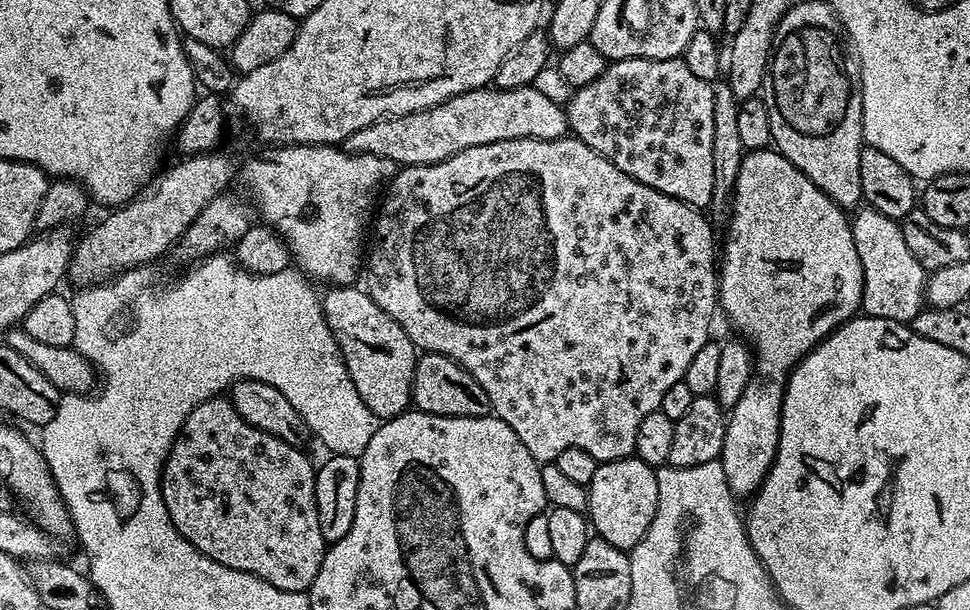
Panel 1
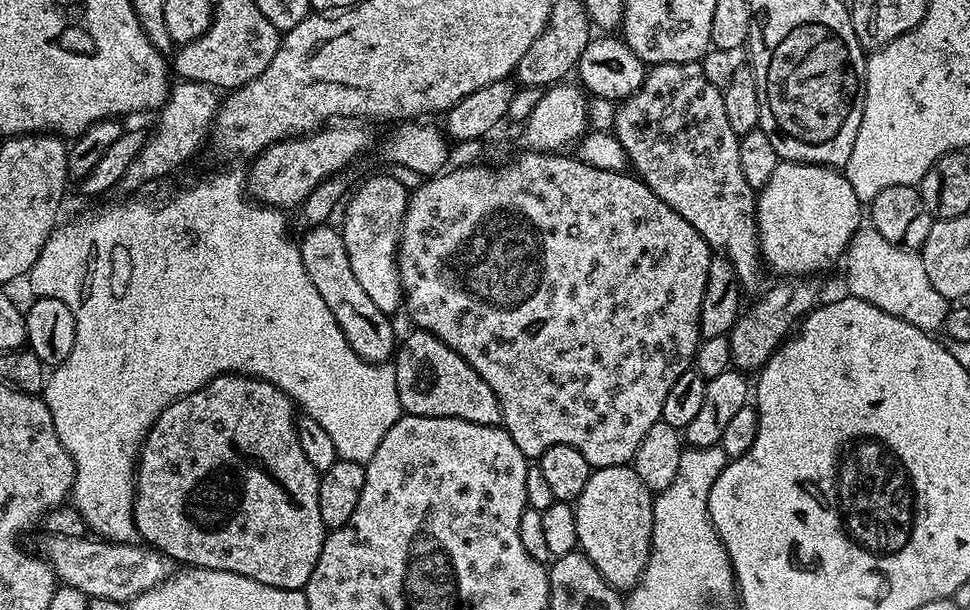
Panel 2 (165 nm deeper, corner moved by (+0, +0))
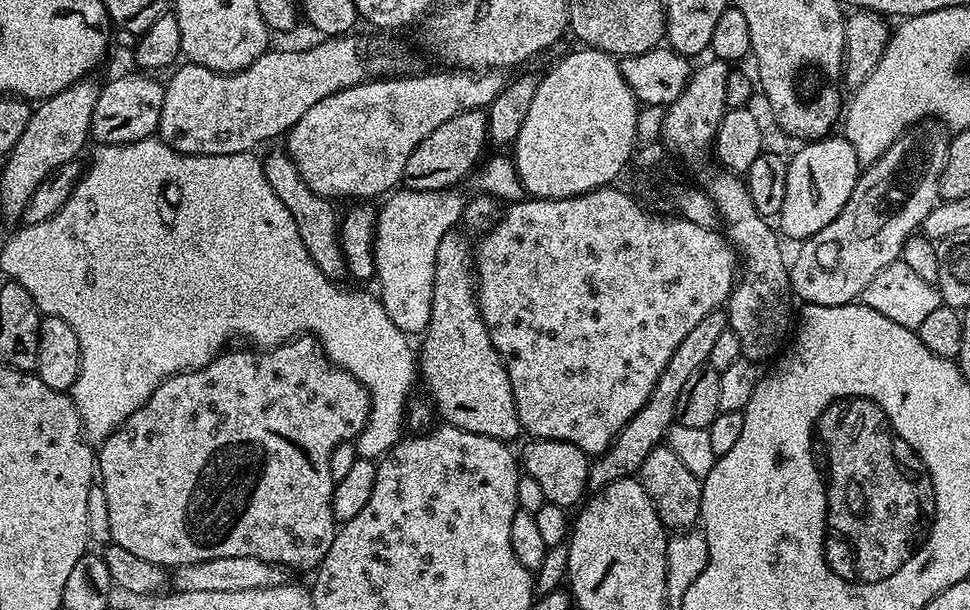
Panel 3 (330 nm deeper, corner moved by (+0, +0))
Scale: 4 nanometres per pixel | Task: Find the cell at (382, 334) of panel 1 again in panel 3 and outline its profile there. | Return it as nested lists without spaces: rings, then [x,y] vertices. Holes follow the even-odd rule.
[[[287,151],[272,152],[268,157],[265,155],[262,163],[266,182],[270,182],[274,194],[282,198],[282,206],[286,206],[286,210],[290,210],[291,216],[294,217],[294,222],[298,222],[302,246],[306,246],[310,258],[314,258],[314,266],[318,266],[318,270],[322,270],[322,274],[326,274],[328,280],[343,281],[346,276],[346,265],[344,251],[340,248],[340,220],[338,212],[336,216],[335,210],[332,209],[333,201],[327,196],[314,194],[314,190],[310,190],[310,186],[302,182],[302,174],[298,174],[298,166],[294,166]]]

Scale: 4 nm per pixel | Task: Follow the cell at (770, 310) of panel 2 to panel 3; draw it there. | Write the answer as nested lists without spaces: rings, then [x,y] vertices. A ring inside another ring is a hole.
[[[939,122],[914,124],[895,140],[890,150],[886,150],[886,154],[882,154],[874,163],[867,165],[861,171],[858,182],[854,186],[854,194],[850,194],[838,218],[834,218],[830,226],[822,226],[818,234],[803,241],[797,247],[800,249],[797,250],[796,257],[791,257],[788,277],[792,280],[793,293],[799,299],[801,296],[804,304],[818,306],[851,304],[857,298],[863,297],[866,286],[870,286],[870,278],[874,278],[874,274],[878,274],[886,266],[901,259],[904,243],[910,237],[917,235],[926,214],[930,214],[930,210],[935,208],[940,200],[938,181],[946,166],[949,139],[945,125]]]

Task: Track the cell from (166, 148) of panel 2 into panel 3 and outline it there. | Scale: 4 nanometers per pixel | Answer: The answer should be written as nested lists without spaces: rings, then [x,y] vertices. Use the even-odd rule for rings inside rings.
[[[349,34],[347,36],[334,36],[331,38],[321,39],[321,44],[316,44],[313,48],[304,48],[301,52],[275,52],[269,50],[263,52],[254,63],[246,66],[237,72],[215,72],[206,66],[198,66],[191,62],[184,62],[175,69],[176,73],[172,76],[172,81],[164,84],[164,97],[162,98],[162,116],[160,118],[160,127],[158,129],[159,139],[164,141],[166,146],[170,146],[175,152],[182,154],[190,154],[191,156],[221,156],[222,154],[238,154],[239,152],[252,152],[256,150],[263,140],[272,140],[275,136],[283,137],[298,122],[298,118],[302,118],[302,114],[306,114],[306,110],[310,110],[310,106],[314,106],[314,102],[322,102],[322,98],[326,98],[335,92],[346,90],[350,86],[358,86],[369,80],[379,80],[381,78],[399,78],[413,71],[412,62],[409,59],[410,52],[406,45],[400,40],[387,40],[387,35],[372,34],[376,36],[356,36],[357,34]]]

